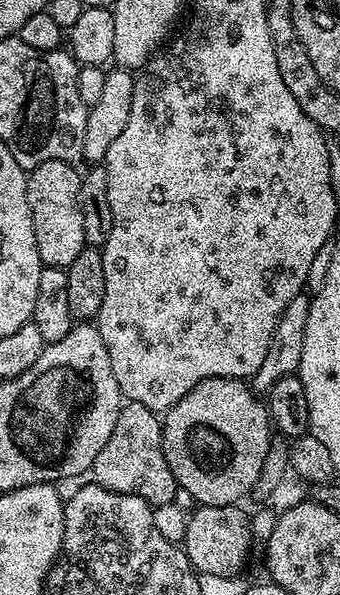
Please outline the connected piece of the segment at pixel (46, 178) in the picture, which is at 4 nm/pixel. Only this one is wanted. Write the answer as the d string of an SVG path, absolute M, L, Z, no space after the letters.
M49 161L29 170L26 178L32 223L36 231L36 251L40 251L43 266L51 269L66 270L72 259L87 248L84 219L78 202L82 179L79 170L74 169L77 168L69 161Z

